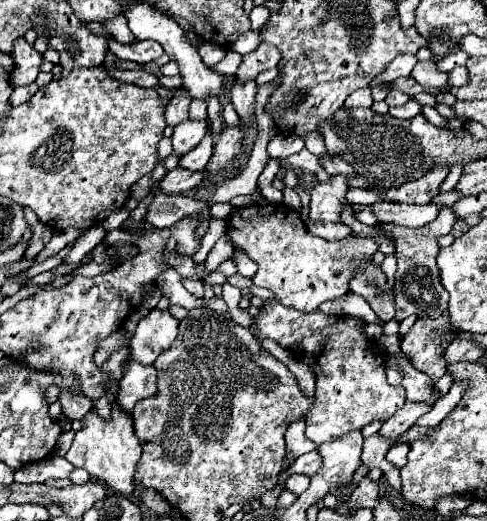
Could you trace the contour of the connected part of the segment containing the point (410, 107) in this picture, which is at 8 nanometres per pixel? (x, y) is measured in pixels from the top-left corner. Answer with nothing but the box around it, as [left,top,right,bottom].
[388,100,422,120]

